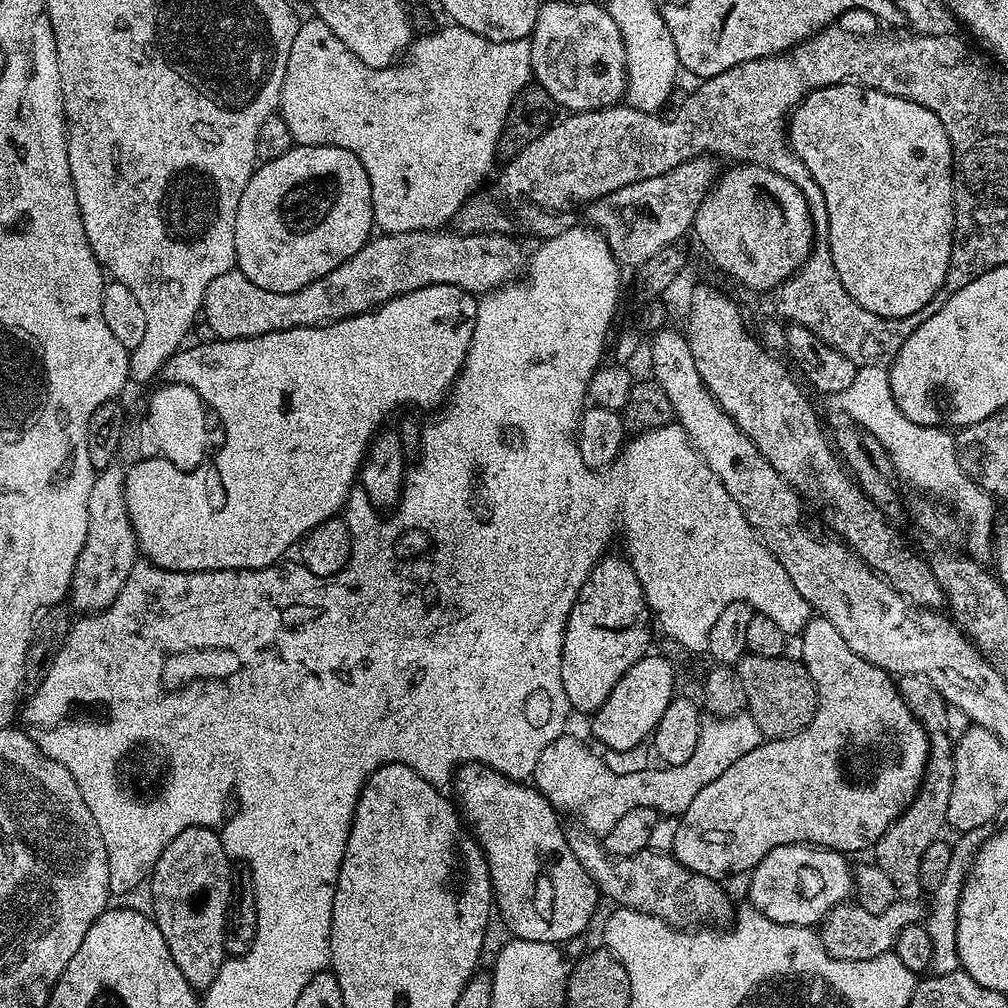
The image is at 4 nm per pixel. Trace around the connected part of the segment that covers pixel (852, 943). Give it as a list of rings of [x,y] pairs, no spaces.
[[[897,898],[888,909],[882,910],[881,913],[871,913],[863,903],[852,903],[845,902],[834,906],[834,910],[826,913],[818,925],[824,949],[839,960],[862,962],[870,958],[889,955],[896,947],[898,934],[906,930],[906,926],[921,923],[926,916],[925,905],[923,908],[923,903],[914,900]]]

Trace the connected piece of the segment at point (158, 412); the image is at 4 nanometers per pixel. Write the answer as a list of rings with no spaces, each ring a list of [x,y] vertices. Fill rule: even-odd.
[[[169,383],[168,388],[160,388],[148,400],[148,413],[136,424],[136,429],[131,429],[130,440],[136,443],[136,456],[147,458],[149,456],[161,456],[164,460],[170,460],[181,466],[189,462],[204,462],[215,457],[217,451],[224,446],[224,429],[218,426],[213,413],[206,407],[204,399],[192,388],[181,384]]]

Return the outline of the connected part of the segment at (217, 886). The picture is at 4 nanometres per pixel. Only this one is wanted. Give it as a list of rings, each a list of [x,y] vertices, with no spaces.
[[[187,828],[178,834],[165,849],[150,871],[152,882],[152,909],[150,915],[156,921],[158,930],[162,930],[162,938],[166,938],[166,946],[170,946],[170,958],[178,962],[178,970],[182,970],[182,978],[190,982],[190,986],[203,990],[218,978],[218,970],[226,959],[224,950],[224,927],[226,926],[228,907],[231,898],[232,864],[228,851],[222,846],[218,834],[213,828]]]

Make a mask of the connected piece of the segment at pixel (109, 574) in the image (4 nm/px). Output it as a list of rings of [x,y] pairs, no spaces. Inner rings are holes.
[[[120,462],[99,469],[90,489],[86,542],[82,546],[82,554],[78,554],[70,589],[71,607],[80,614],[102,612],[110,607],[114,598],[118,598],[122,586],[126,586],[126,578],[130,578],[130,570],[134,570],[138,559],[134,526],[130,522],[124,497],[125,471],[125,465],[120,465]]]

